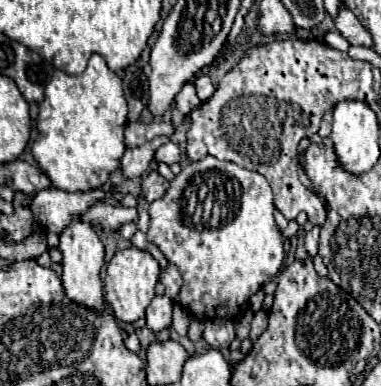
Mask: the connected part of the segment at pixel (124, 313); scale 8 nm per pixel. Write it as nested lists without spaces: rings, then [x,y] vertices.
[[[127,248],[127,250],[119,250],[105,272],[105,300],[113,310],[113,316],[121,322],[135,322],[141,316],[145,316],[147,306],[151,304],[153,296],[155,296],[155,284],[159,280],[159,264],[157,260],[143,250],[137,248]]]

